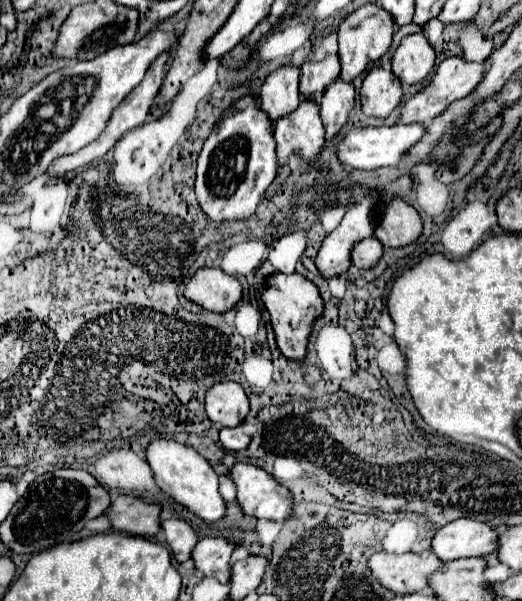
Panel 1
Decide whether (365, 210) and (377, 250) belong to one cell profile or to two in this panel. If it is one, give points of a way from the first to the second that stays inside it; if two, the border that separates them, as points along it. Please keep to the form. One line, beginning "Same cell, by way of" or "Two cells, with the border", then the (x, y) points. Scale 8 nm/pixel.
Two cells, with the border (352, 265), (350, 253), (353, 244), (356, 244), (358, 241), (361, 241), (362, 239), (374, 236)

